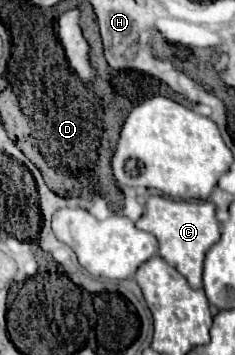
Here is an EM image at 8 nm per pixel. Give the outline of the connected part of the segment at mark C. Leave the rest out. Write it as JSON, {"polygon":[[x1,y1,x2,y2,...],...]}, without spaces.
{"polygon":[[149,196,143,216,135,222,139,230,153,234,159,242,159,256,175,266,191,288,201,288,203,258,209,246,219,238,219,222,215,220,215,204,209,200,175,200,167,196]]}

